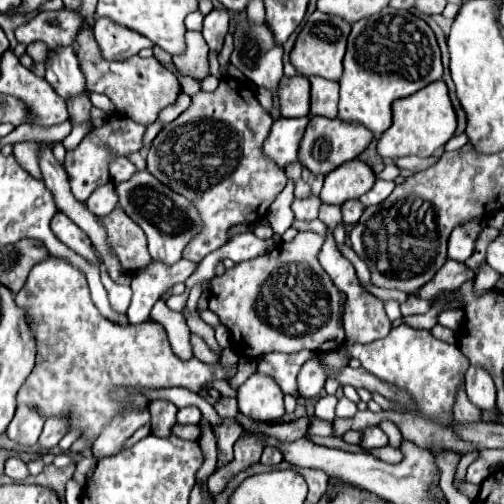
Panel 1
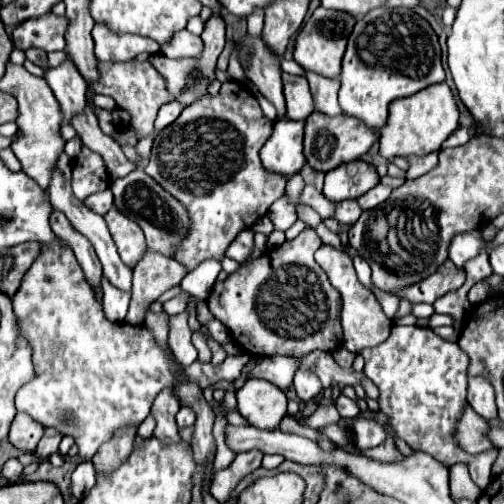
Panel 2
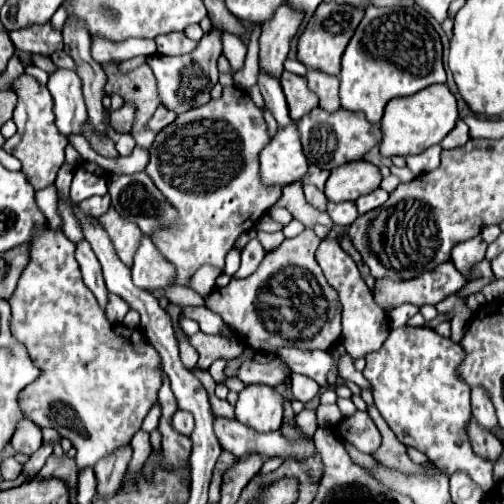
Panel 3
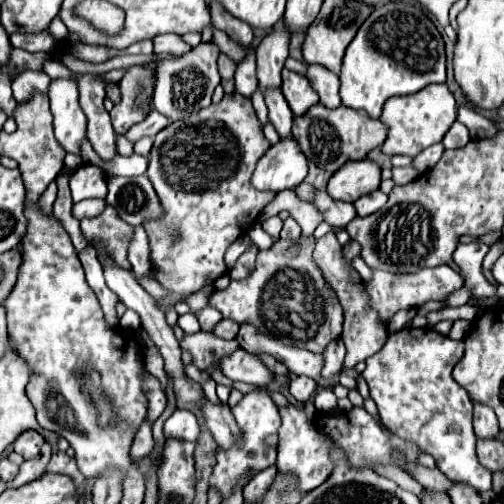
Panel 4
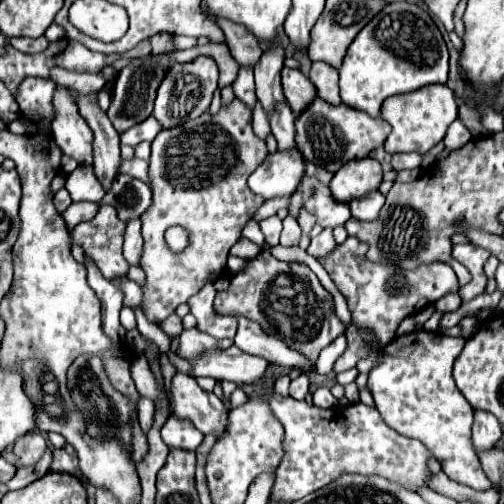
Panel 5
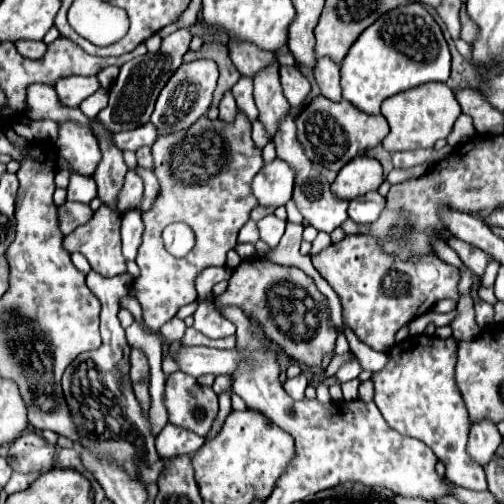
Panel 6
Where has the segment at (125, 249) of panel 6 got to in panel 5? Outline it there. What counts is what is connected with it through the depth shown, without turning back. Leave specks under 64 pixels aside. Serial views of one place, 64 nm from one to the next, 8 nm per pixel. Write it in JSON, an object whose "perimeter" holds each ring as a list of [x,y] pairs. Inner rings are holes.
{"perimeter":[[[130,220],[126,226],[126,240],[124,240],[124,258],[128,260],[128,264],[132,266],[140,264],[142,246],[144,246],[144,238],[140,232],[140,220]]]}

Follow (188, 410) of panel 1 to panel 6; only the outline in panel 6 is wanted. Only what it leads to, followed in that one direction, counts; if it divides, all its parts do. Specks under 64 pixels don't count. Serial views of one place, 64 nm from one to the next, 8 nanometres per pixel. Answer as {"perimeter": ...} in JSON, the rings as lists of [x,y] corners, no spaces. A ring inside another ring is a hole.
{"perimeter":[[[166,424],[164,430],[156,438],[158,454],[166,460],[178,454],[194,454],[204,444],[204,438],[194,434],[192,430],[180,428],[176,424]]]}

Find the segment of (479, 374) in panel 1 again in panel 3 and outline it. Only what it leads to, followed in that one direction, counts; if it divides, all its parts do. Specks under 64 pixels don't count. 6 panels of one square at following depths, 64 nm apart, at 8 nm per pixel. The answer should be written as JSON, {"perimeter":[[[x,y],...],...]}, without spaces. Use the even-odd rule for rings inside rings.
{"perimeter":[[[482,386],[472,388],[472,416],[486,430],[494,430],[498,426],[496,410],[492,406],[492,400],[488,396],[488,390],[482,388]]]}

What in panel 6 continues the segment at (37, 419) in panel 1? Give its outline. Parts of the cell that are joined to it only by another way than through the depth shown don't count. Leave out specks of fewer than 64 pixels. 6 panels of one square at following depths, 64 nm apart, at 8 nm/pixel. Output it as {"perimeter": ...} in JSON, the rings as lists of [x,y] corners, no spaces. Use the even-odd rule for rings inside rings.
{"perimeter":[[[26,432],[10,444],[8,464],[16,472],[34,472],[34,470],[48,470],[54,464],[56,446],[46,442],[36,432]]]}

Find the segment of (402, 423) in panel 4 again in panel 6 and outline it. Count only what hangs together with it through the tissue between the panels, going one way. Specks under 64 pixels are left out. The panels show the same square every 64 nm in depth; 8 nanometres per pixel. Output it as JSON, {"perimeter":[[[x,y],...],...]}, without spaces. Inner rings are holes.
{"perimeter":[[[410,336],[388,350],[388,364],[372,374],[374,402],[392,430],[422,440],[446,466],[446,478],[468,490],[488,490],[484,470],[466,452],[472,422],[454,380],[456,338]]]}

